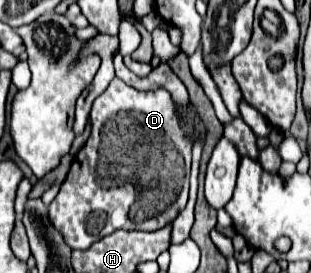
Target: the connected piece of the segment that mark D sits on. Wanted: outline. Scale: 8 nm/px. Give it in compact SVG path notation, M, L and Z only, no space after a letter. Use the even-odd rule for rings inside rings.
M113 79L111 85L107 87L107 91L105 91L101 97L95 99L93 109L91 109L91 123L93 123L91 137L87 139L87 143L83 145L83 149L75 155L67 179L63 181L63 185L61 185L61 189L59 189L59 193L57 193L57 197L55 197L53 203L49 205L49 221L51 221L51 225L63 235L65 243L67 243L71 249L87 249L89 245L93 245L95 241L107 237L109 233L113 233L113 231L117 231L117 229L155 231L155 229L163 227L165 223L171 223L171 221L179 215L179 211L181 211L181 209L185 207L185 203L187 203L187 191L189 191L189 169L191 169L191 147L193 147L191 135L193 135L193 131L195 131L195 125L201 123L201 119L199 119L197 109L193 107L193 103L189 103L189 105L183 107L183 117L177 117L177 115L181 115L181 111L179 111L177 103L173 101L173 97L171 97L169 91L157 89L157 91L143 93L143 91L137 91L137 89L129 87L129 85L125 85L121 79ZM133 203L135 203L135 205L149 205L149 211L145 211L147 207L139 207L139 211L133 211Z

